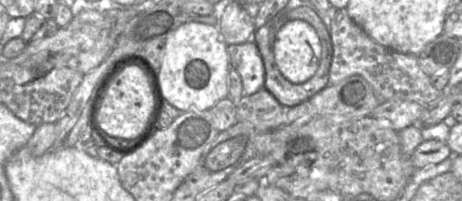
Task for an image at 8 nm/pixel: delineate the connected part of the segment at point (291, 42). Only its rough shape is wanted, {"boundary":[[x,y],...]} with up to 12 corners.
{"boundary":[[290,20],[273,54],[281,75],[303,84],[318,69],[311,25]]}

